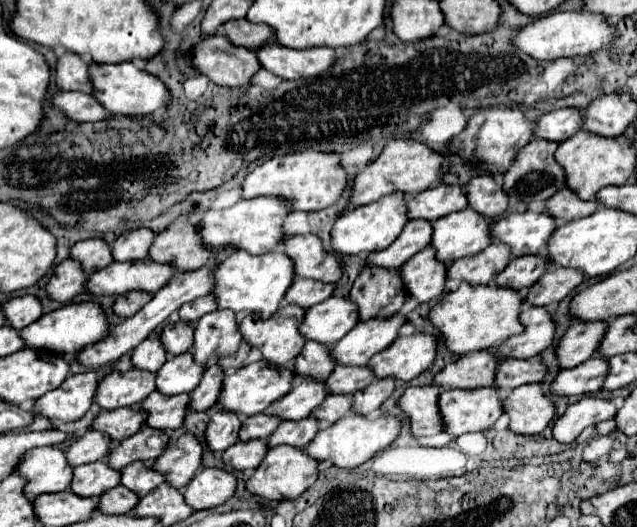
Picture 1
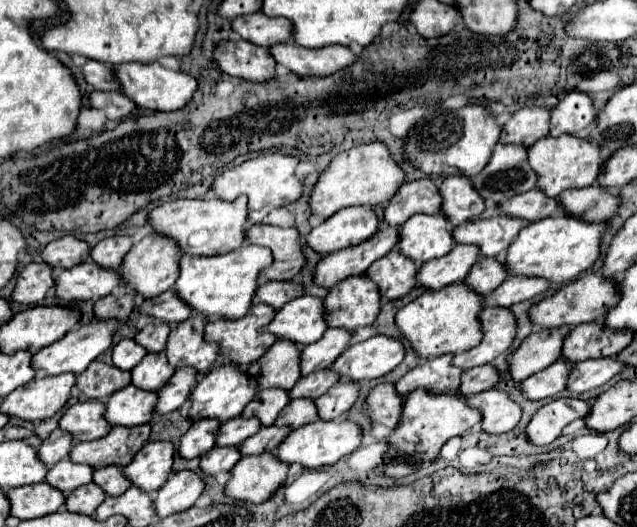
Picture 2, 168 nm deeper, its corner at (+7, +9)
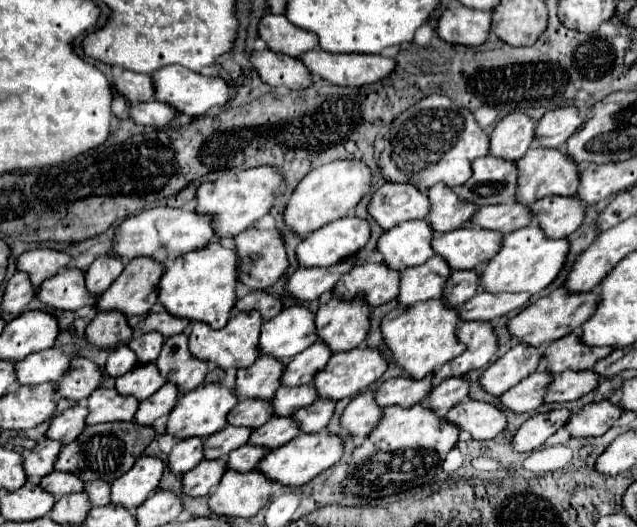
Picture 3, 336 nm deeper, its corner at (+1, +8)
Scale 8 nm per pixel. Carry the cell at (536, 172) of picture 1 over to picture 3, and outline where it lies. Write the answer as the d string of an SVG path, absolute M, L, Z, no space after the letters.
M485 155L473 161L473 177L457 193L461 199L477 205L509 203L517 197L517 163Z

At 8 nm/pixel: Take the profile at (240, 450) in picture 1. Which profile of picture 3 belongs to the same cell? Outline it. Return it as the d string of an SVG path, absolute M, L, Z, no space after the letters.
M205 459L195 469L183 475L183 491L191 497L209 495L225 475L227 467L223 459Z

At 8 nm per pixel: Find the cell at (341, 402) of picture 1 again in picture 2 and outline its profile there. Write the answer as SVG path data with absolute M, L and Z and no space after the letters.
M299 398L299 400L293 400L291 406L287 406L287 410L283 410L279 414L279 418L273 422L273 426L299 428L299 426L305 426L313 420L317 420L317 408L315 408L313 400Z

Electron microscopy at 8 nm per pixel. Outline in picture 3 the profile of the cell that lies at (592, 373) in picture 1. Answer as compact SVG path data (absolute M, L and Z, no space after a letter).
M539 369L539 371L531 373L529 377L525 377L523 381L519 381L509 391L505 391L505 395L501 395L499 399L505 409L511 409L515 413L533 411L539 405L543 405L545 391L551 381L553 381L553 375L549 375L549 371Z

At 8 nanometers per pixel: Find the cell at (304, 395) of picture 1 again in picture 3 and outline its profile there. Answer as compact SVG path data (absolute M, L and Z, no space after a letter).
M241 399L237 407L229 413L229 425L261 427L273 417L273 403L265 399Z

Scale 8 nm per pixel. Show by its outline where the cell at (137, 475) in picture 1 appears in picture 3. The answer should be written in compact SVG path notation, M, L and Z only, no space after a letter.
M97 479L97 481L89 481L85 483L85 491L89 493L89 501L93 503L93 507L101 507L107 505L111 499L111 485Z

